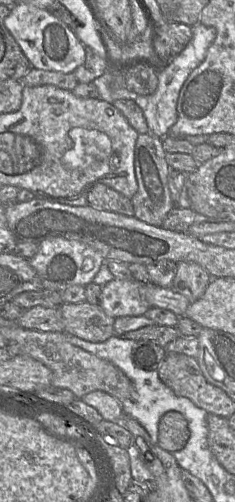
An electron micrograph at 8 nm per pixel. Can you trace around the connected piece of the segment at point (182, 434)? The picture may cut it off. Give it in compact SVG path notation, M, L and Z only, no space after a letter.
M179 411L166 412L158 424L157 444L173 453L182 450L190 438L187 418Z

